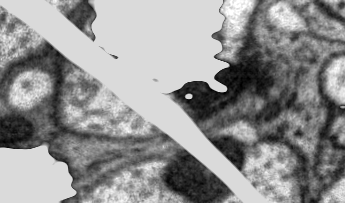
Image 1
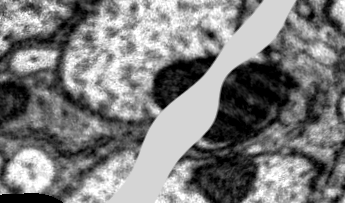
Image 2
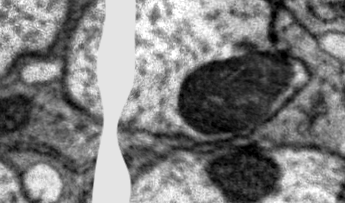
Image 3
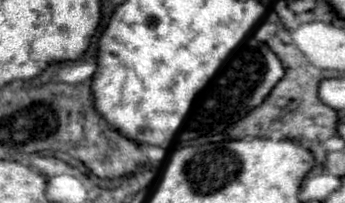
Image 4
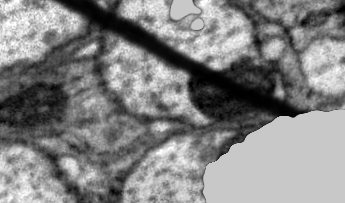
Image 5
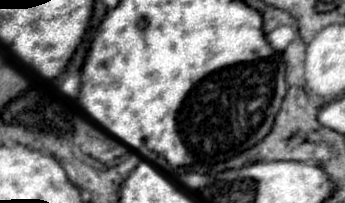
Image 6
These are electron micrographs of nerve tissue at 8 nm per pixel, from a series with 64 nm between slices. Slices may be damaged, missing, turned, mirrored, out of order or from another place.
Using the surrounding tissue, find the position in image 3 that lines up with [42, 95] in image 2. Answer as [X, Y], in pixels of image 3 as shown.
[45, 108]

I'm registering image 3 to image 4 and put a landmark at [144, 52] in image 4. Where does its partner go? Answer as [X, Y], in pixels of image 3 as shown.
[148, 47]

